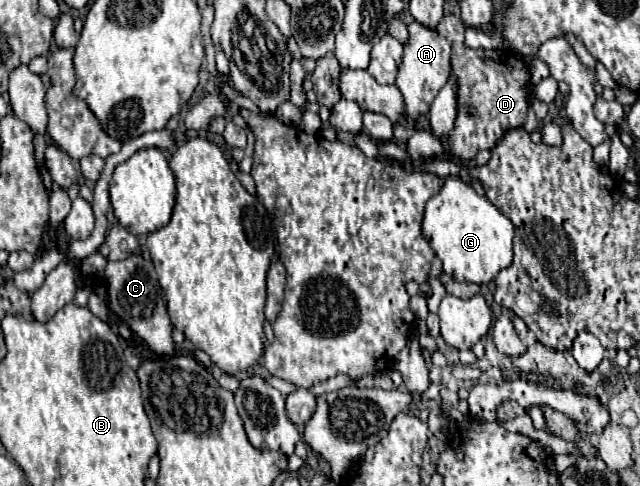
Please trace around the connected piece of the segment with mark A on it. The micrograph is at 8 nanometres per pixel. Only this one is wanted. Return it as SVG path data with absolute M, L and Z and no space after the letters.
M418 21L410 23L410 39L404 45L404 57L402 63L398 67L398 79L396 79L396 87L402 91L404 101L406 101L406 109L408 109L408 119L404 119L400 125L394 127L394 139L404 145L408 141L408 137L412 137L414 129L410 127L410 121L416 115L426 115L428 113L428 105L432 103L432 99L436 97L436 93L448 83L450 77L450 45L448 41L444 41L444 37L440 37L434 29L424 27Z

